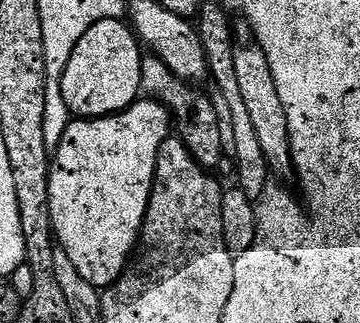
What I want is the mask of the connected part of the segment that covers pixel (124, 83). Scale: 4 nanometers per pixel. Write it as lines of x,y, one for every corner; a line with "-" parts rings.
110,17
98,21
81,35
77,47
73,47
73,55
69,55
63,77
57,82
63,92
63,103
72,114
115,113
112,117
95,117
92,121
72,120
63,130
61,143
53,150
48,179
49,211
58,248
63,249
73,267
81,271
81,279
100,291
114,285
132,260
147,214
151,188
155,185
157,155
161,143
165,143
173,133
173,118
160,101
142,99
131,105
141,97
144,56
141,42
130,24
119,17

